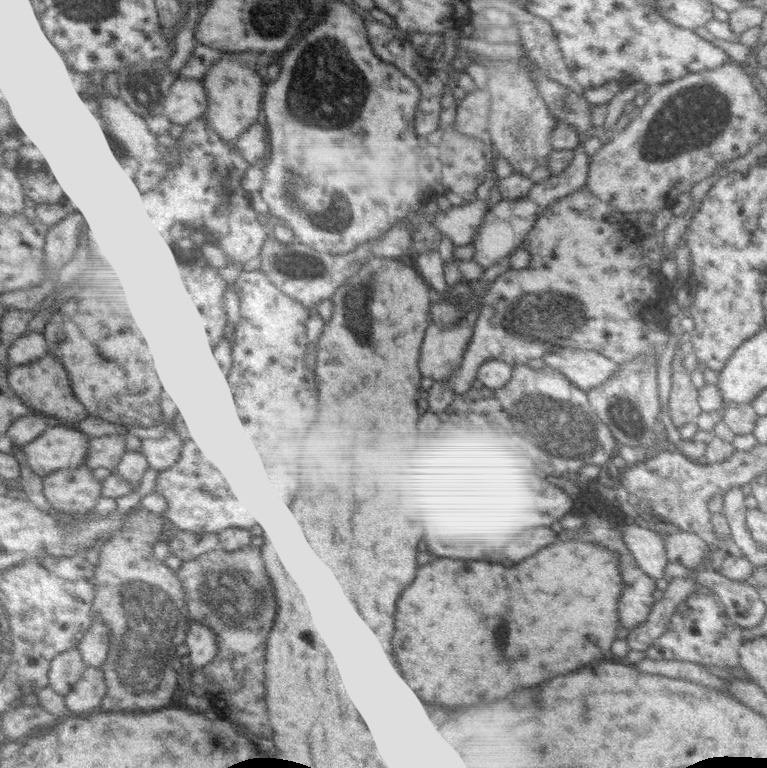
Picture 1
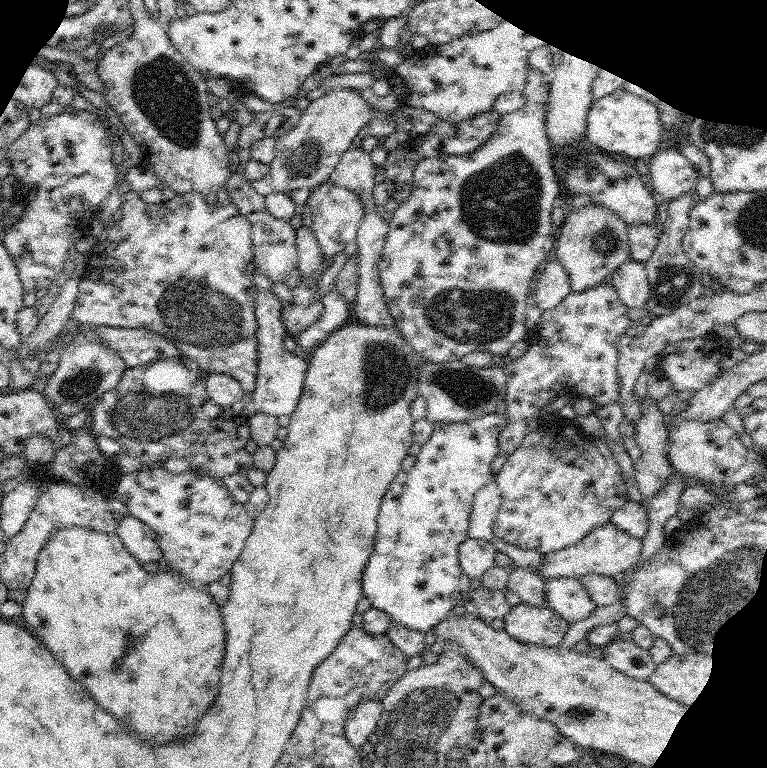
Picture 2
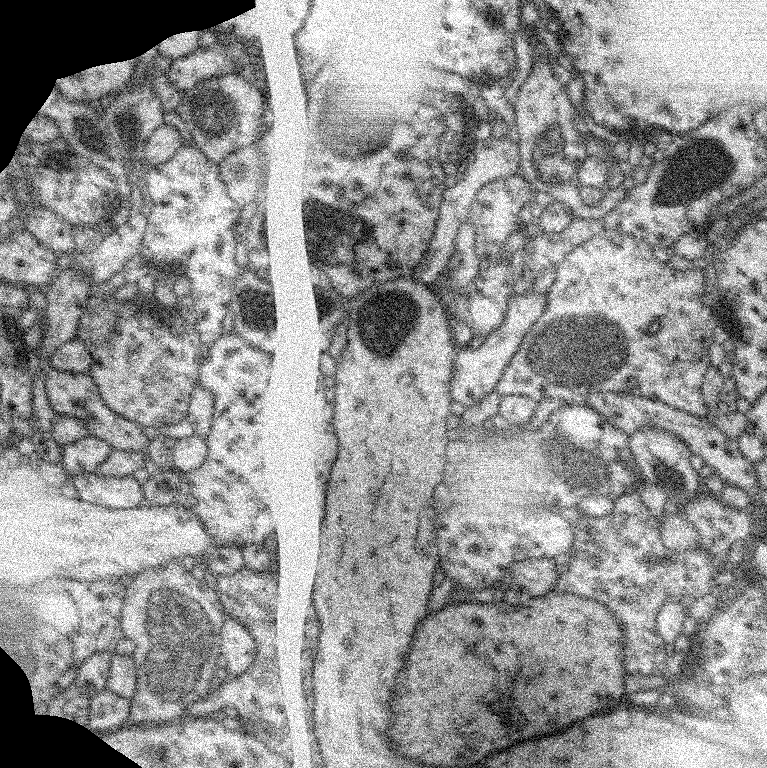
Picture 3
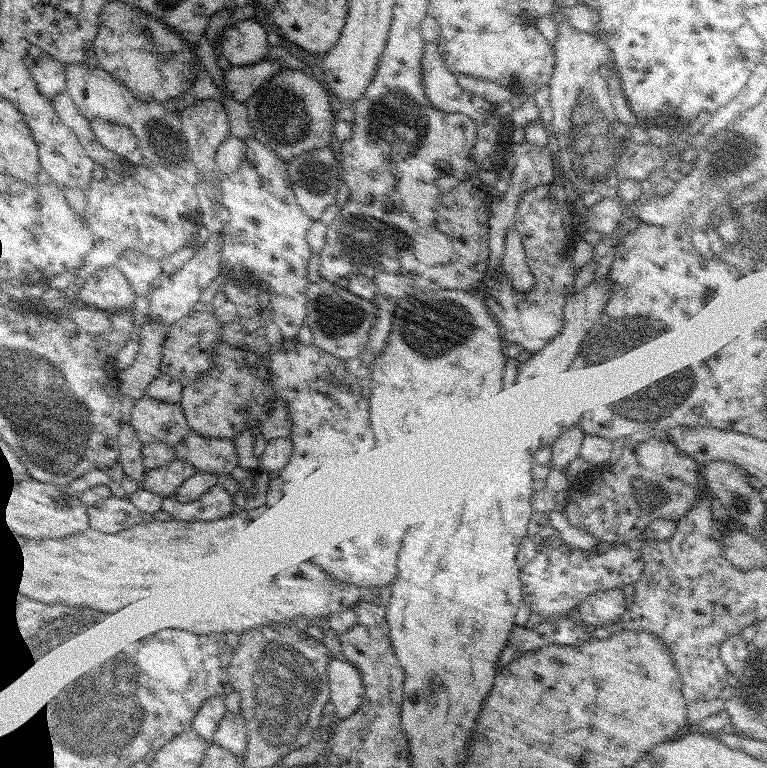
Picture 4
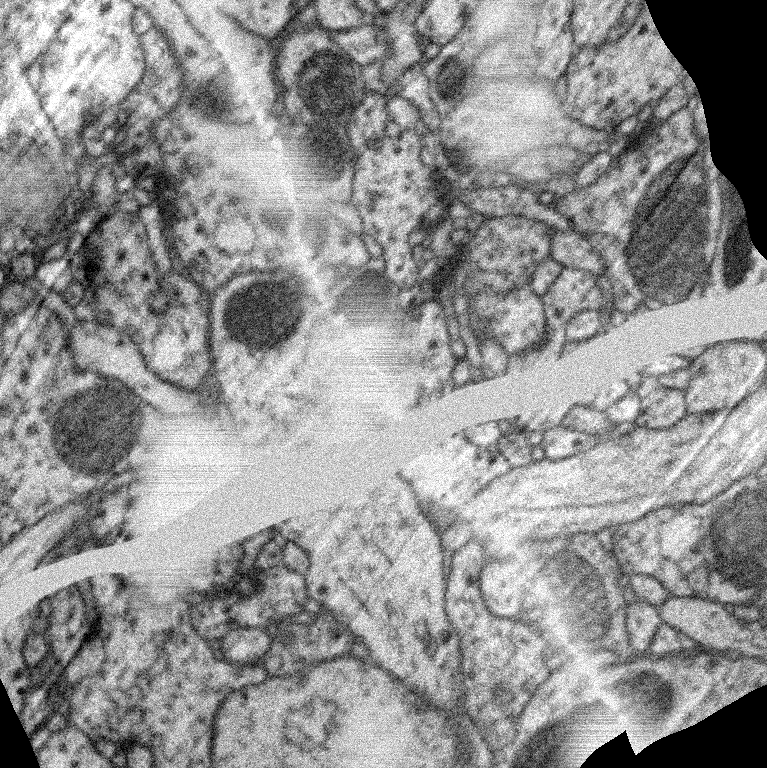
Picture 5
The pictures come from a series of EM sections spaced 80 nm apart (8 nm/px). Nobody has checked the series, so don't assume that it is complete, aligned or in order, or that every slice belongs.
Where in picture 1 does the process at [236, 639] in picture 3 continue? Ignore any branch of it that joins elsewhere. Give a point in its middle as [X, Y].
[202, 643]

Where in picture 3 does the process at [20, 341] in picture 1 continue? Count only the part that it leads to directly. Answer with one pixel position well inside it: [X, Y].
[76, 357]

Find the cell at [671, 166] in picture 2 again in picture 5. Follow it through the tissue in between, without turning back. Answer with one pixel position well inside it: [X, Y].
[336, 10]

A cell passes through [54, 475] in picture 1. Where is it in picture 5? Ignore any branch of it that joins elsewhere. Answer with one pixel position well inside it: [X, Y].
[559, 443]

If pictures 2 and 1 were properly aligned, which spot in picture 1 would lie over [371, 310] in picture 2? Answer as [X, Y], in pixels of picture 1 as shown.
[398, 242]

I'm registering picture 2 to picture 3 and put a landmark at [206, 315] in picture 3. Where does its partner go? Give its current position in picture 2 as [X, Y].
[521, 424]

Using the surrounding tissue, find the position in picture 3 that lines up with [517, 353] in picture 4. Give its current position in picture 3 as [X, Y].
[463, 348]

